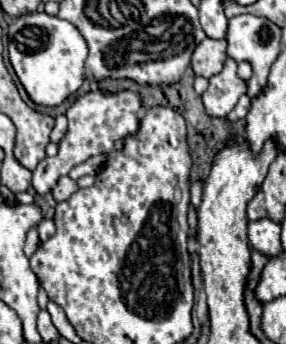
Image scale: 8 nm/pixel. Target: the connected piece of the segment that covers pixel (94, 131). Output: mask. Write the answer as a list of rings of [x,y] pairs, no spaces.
[[[87,92],[79,96],[73,106],[67,110],[67,136],[59,142],[59,154],[55,158],[43,158],[33,172],[33,188],[37,194],[47,194],[57,184],[61,176],[67,176],[69,170],[77,164],[83,164],[87,158],[97,154],[109,154],[111,150],[121,148],[123,138],[135,134],[139,128],[139,114],[143,112],[141,98],[135,92]]]

